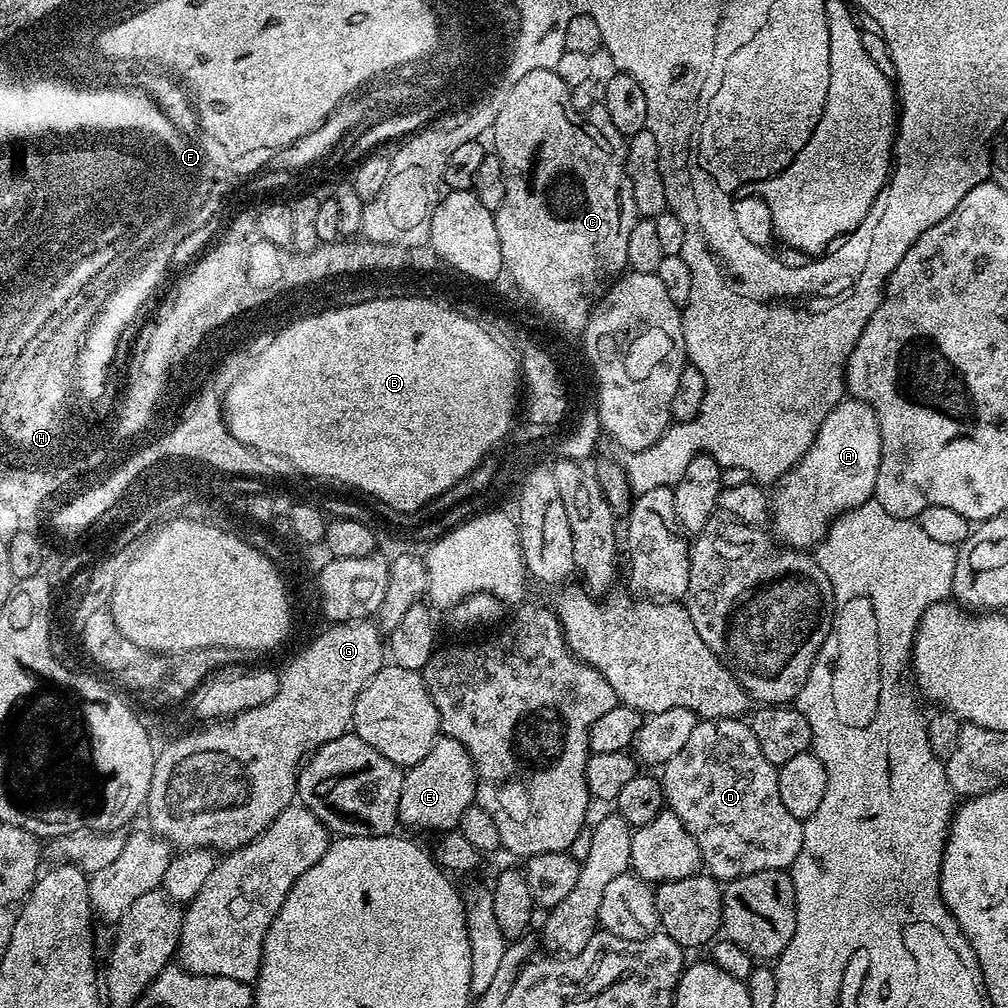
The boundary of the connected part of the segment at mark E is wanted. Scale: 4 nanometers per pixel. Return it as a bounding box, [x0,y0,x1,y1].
[399,735,477,834]

